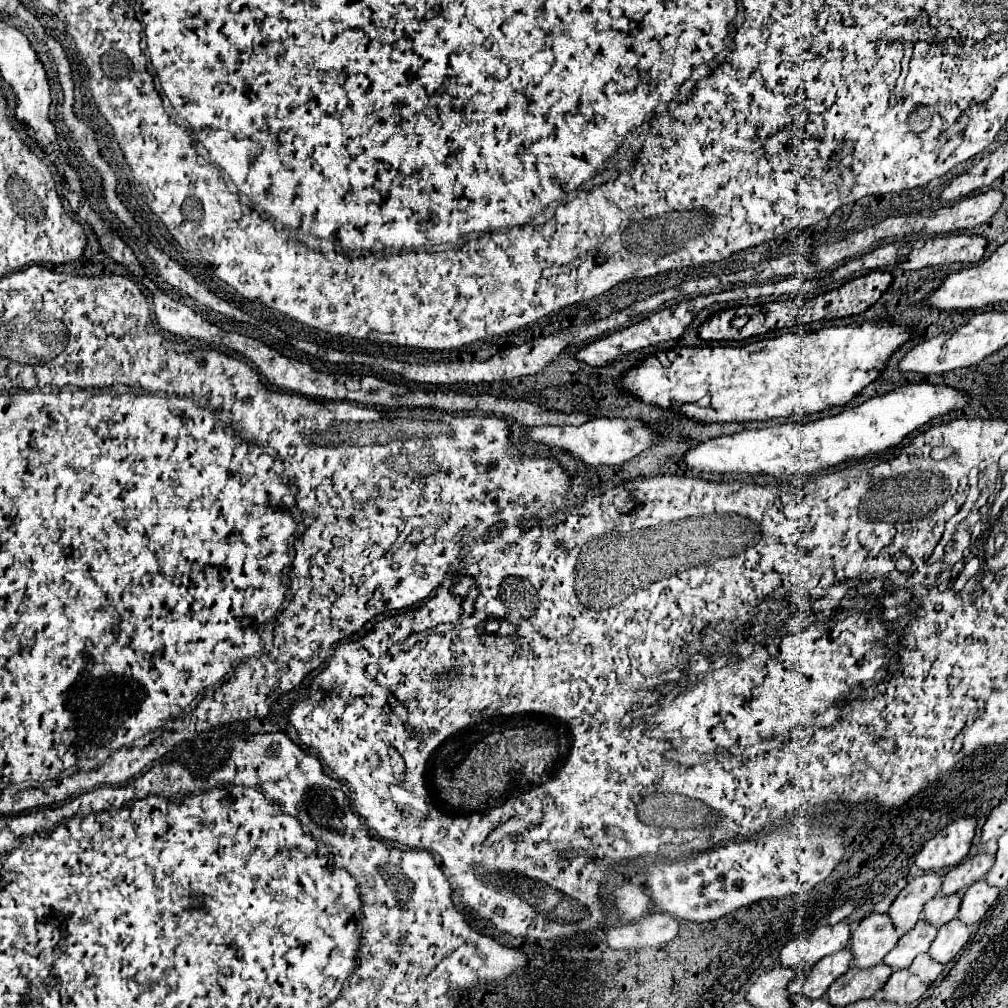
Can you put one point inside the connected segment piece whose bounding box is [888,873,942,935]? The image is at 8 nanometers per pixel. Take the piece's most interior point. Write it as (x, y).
(905, 911)

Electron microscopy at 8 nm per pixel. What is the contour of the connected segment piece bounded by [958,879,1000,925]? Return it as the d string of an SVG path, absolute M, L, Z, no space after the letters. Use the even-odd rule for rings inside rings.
M984 879L976 881L974 885L970 885L970 889L966 891L966 895L962 899L958 919L966 925L978 923L986 915L986 911L992 907L998 893L1000 893L1000 889L994 889Z

